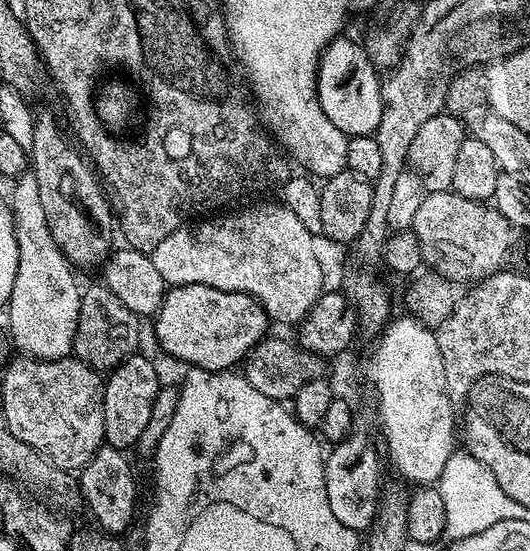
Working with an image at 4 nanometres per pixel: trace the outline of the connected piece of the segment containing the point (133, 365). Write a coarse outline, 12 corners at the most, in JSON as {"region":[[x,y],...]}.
{"region":[[136,353],[103,384],[103,438],[126,452],[138,444],[160,386]]}

